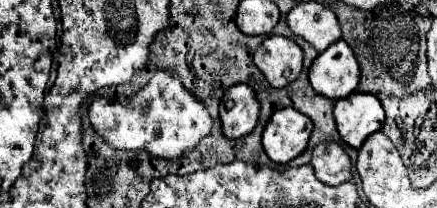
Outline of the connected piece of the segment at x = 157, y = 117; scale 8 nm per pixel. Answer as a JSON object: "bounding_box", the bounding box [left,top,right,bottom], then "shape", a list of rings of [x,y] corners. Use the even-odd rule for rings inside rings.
{"bounding_box":[89,67,213,159],"shape":[[[159,67],[151,81],[133,95],[117,95],[113,99],[95,97],[89,105],[89,121],[93,131],[113,149],[147,151],[161,159],[181,159],[189,149],[197,147],[213,127],[213,117],[201,99],[181,83],[175,71],[163,67]]]}

